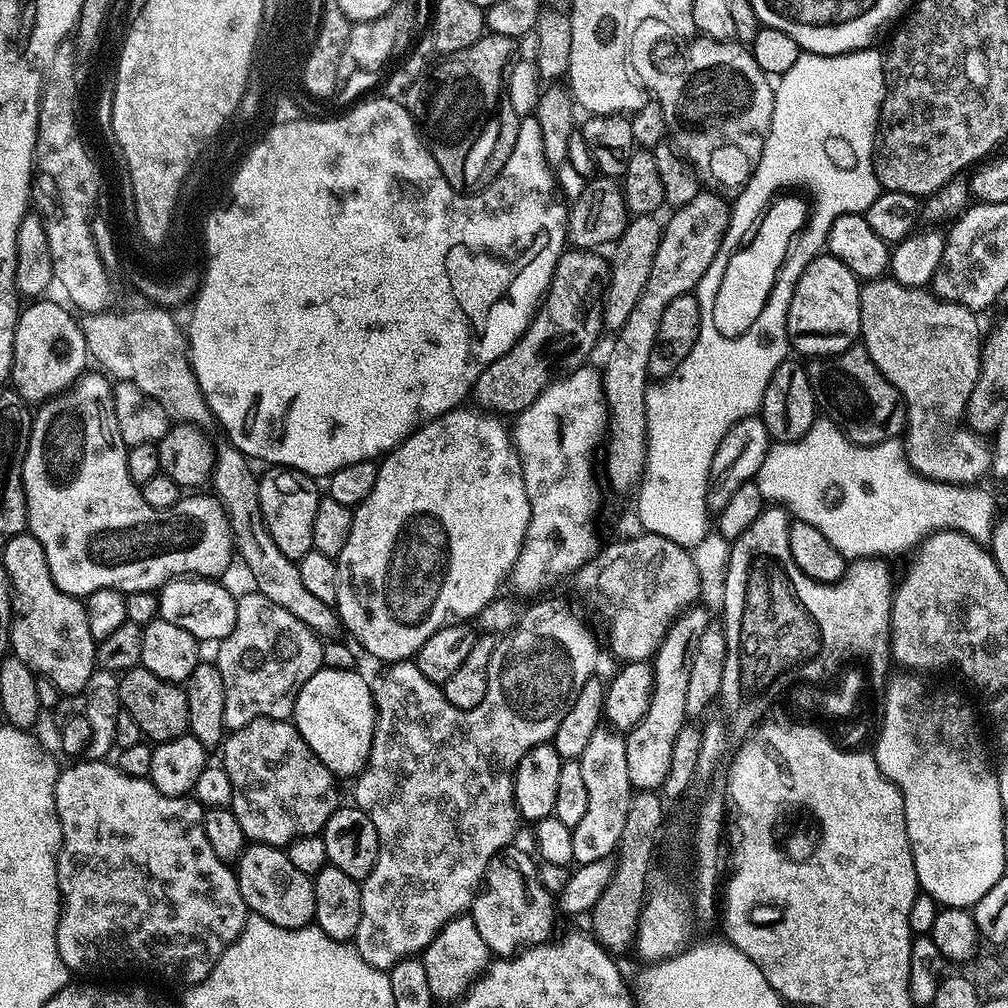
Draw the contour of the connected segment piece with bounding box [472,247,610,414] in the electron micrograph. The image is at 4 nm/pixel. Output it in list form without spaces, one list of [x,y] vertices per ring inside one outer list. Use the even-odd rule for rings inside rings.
[[[573,247],[566,250],[558,258],[556,269],[552,275],[552,284],[540,301],[536,315],[532,317],[528,328],[518,338],[518,342],[502,358],[490,362],[486,370],[478,378],[478,382],[472,388],[472,396],[477,400],[481,409],[492,414],[500,412],[512,412],[518,414],[542,394],[542,390],[553,379],[552,367],[555,364],[565,364],[565,369],[579,368],[585,363],[584,360],[596,348],[596,339],[604,328],[604,294],[608,290],[608,278],[610,275],[610,264],[607,259],[600,257],[601,253],[596,250],[585,250]]]

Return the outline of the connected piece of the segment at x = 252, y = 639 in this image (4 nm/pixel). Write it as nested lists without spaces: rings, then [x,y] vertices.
[[[249,590],[236,601],[236,625],[225,640],[219,641],[214,657],[222,674],[226,694],[224,727],[235,730],[265,716],[288,720],[298,694],[310,678],[324,667],[324,644],[321,637],[298,622],[290,610],[282,610],[261,592]]]

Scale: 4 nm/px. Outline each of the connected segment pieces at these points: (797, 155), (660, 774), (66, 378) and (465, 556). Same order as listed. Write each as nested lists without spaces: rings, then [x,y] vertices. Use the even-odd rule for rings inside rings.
[[[869,46],[840,56],[801,51],[798,62],[775,85],[772,125],[764,139],[758,174],[752,177],[758,184],[781,184],[785,190],[801,188],[812,199],[812,209],[807,209],[807,224],[786,254],[771,304],[790,306],[802,270],[827,245],[834,218],[851,212],[863,214],[880,196],[880,181],[874,178],[874,149],[884,107],[885,57],[874,49]]]
[[[693,606],[676,620],[666,638],[660,643],[654,657],[654,686],[650,706],[642,718],[642,722],[634,725],[627,733],[626,774],[630,774],[630,782],[636,790],[663,789],[664,779],[670,771],[670,750],[674,750],[674,738],[678,738],[678,730],[686,722],[686,685],[690,678],[690,662],[694,654],[694,646],[698,646],[698,638],[702,630],[710,623],[708,612],[701,606]]]
[[[33,299],[29,303],[32,305],[21,311],[14,330],[10,384],[32,406],[39,406],[61,392],[67,392],[84,375],[84,363],[90,360],[80,320],[63,303],[55,304],[48,299]]]
[[[461,406],[451,412],[442,414],[434,420],[420,425],[411,436],[393,448],[379,461],[378,478],[374,478],[374,490],[366,494],[366,498],[357,504],[352,513],[350,538],[346,538],[346,546],[342,546],[342,554],[335,557],[338,570],[338,598],[334,605],[343,631],[353,636],[351,639],[357,645],[361,644],[376,660],[383,662],[408,662],[416,655],[416,651],[444,624],[452,618],[476,618],[486,605],[497,598],[496,591],[500,583],[505,583],[511,573],[514,562],[522,550],[522,542],[526,538],[526,530],[530,526],[530,502],[526,498],[526,482],[522,478],[520,456],[512,447],[512,437],[507,427],[499,424],[497,417],[485,414],[483,411],[467,412],[467,407]]]

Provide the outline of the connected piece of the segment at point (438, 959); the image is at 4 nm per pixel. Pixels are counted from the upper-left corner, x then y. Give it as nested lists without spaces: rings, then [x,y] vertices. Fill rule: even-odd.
[[[471,915],[455,916],[441,932],[435,936],[422,953],[426,966],[426,979],[430,982],[433,1001],[459,1001],[468,989],[488,970],[490,953],[482,934],[474,926]]]

